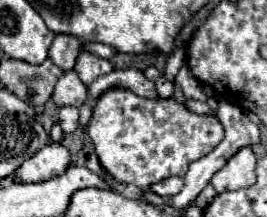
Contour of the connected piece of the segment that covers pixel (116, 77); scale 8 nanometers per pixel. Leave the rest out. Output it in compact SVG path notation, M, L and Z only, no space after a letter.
M114 70L106 76L96 78L96 82L92 82L92 86L88 86L88 98L92 102L96 102L100 98L100 94L104 94L106 90L112 90L112 88L132 90L134 94L138 94L142 98L158 98L158 90L156 90L154 82L146 80L140 70Z

